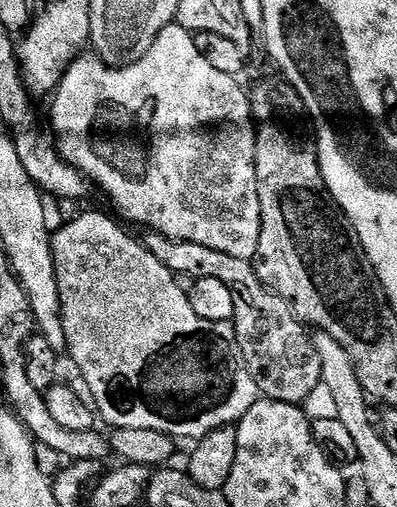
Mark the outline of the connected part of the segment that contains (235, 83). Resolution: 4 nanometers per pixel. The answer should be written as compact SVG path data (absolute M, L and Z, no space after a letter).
M175 21L150 45L150 49L136 63L125 67L109 67L99 55L85 53L70 65L70 69L62 77L52 99L52 123L50 129L54 134L54 145L59 148L60 155L72 167L77 167L84 178L96 183L108 194L108 199L132 223L144 227L148 231L157 231L171 239L185 243L194 241L194 245L207 245L209 249L218 249L218 253L230 253L230 257L238 257L249 261L255 260L258 249L258 237L262 225L262 213L258 201L258 181L256 180L256 132L257 124L252 114L252 100L247 90L240 88L241 80L235 75L221 73L214 69L202 53L198 53L196 36L191 31L182 29Z

